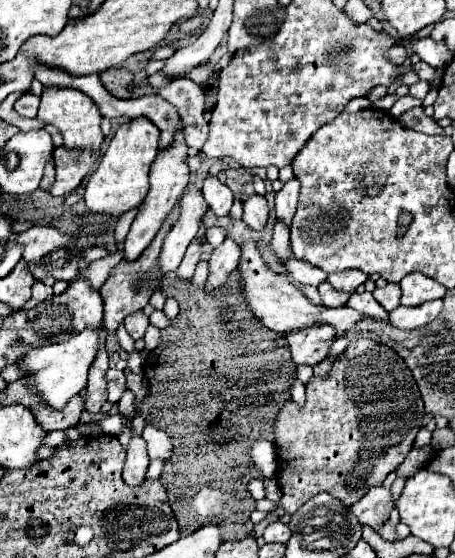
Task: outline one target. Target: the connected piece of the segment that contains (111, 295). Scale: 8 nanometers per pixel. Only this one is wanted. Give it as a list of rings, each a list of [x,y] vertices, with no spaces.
[[[166,220],[166,222],[162,224],[162,228],[158,230],[156,238],[152,240],[152,244],[144,250],[144,254],[142,254],[136,262],[124,262],[124,260],[122,260],[122,262],[110,272],[108,280],[106,280],[104,286],[100,288],[100,294],[102,294],[102,300],[104,300],[104,328],[106,328],[110,334],[114,334],[114,332],[118,330],[120,322],[122,322],[128,314],[132,314],[132,312],[136,312],[136,310],[142,310],[142,308],[148,304],[152,292],[160,288],[162,274],[160,274],[160,270],[158,270],[158,252],[160,252],[160,248],[162,248],[162,242],[164,242],[168,230],[170,230],[170,220]]]

